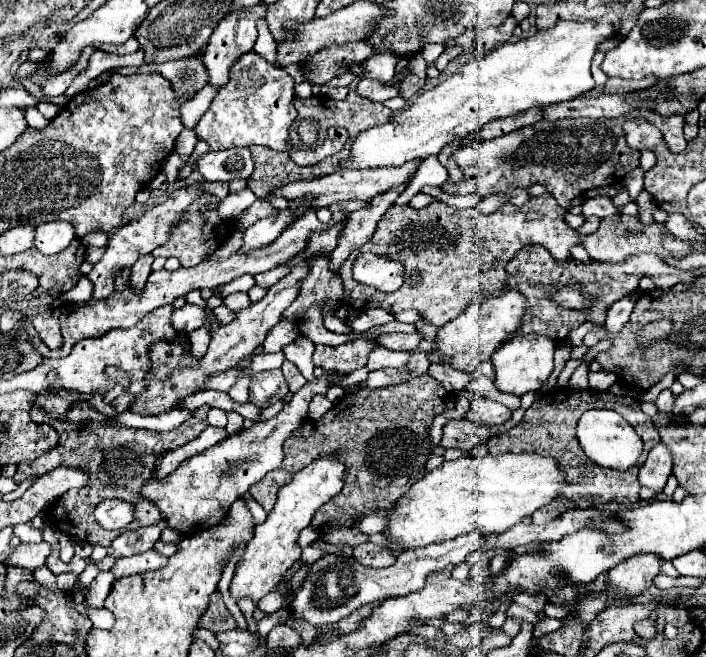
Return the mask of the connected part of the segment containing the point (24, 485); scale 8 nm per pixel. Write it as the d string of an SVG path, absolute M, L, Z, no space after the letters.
M35 475L31 476L30 478L22 482L15 491L4 495L3 500L10 502L19 499L25 493L25 491L35 482L36 479L37 477Z

